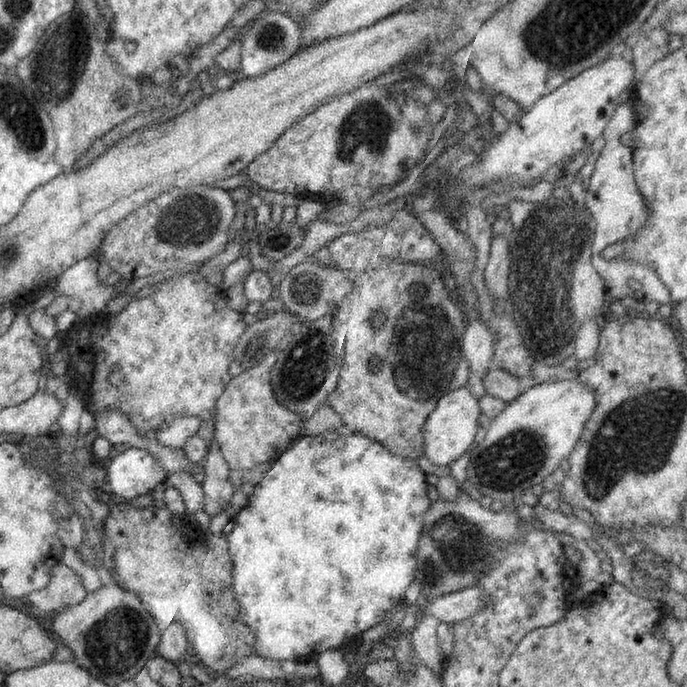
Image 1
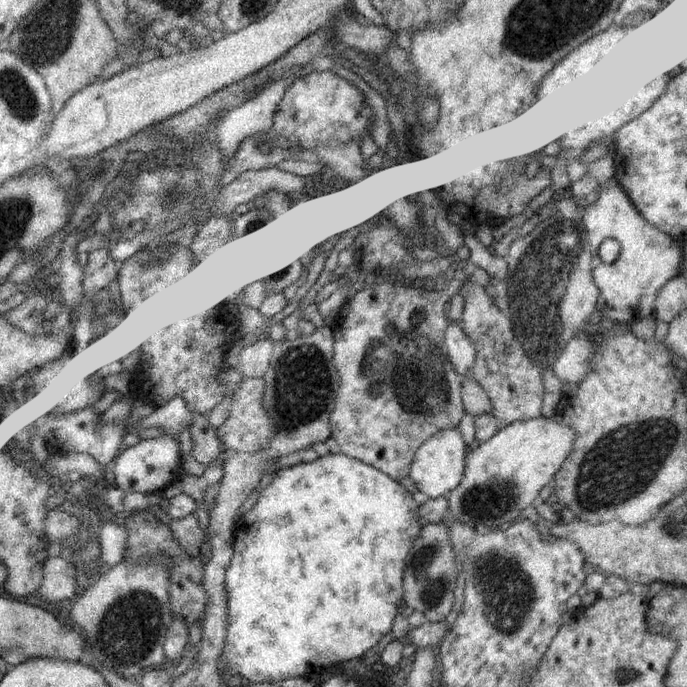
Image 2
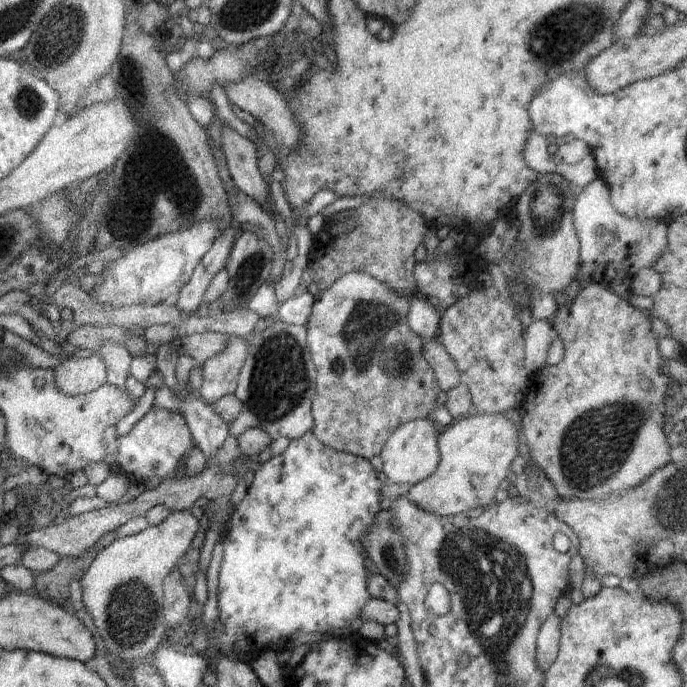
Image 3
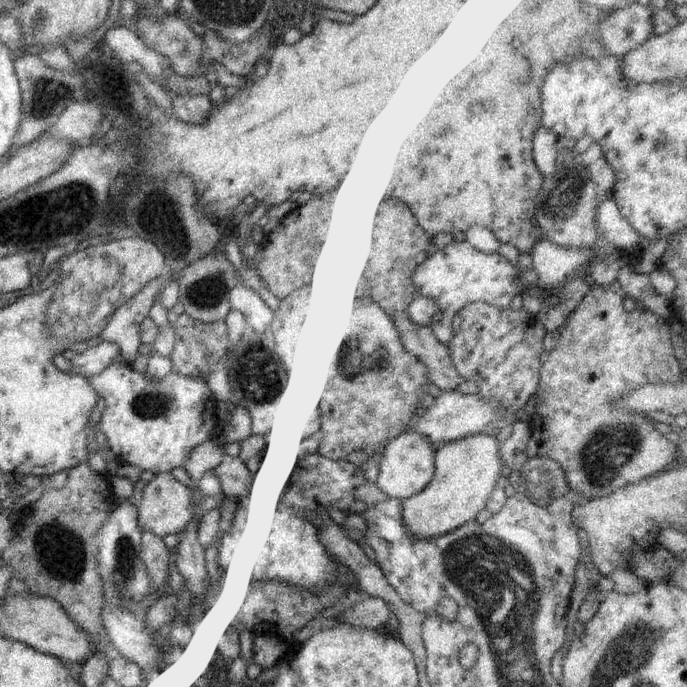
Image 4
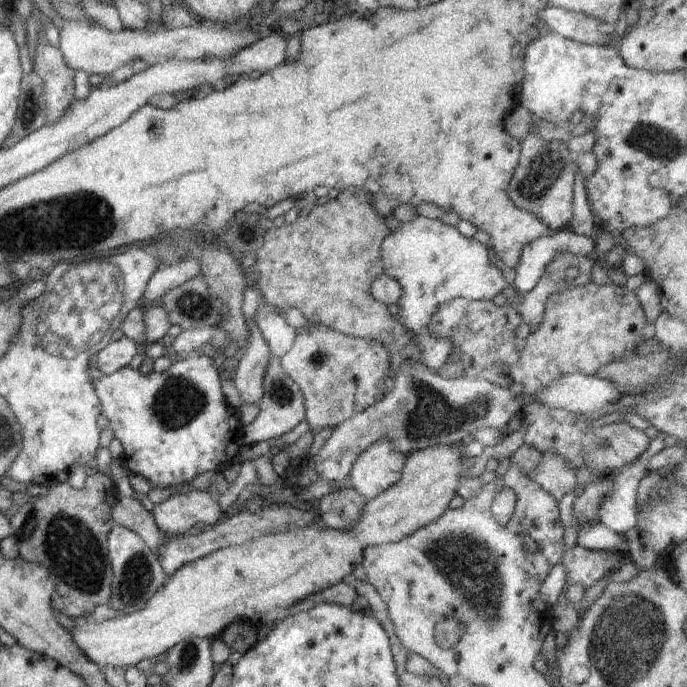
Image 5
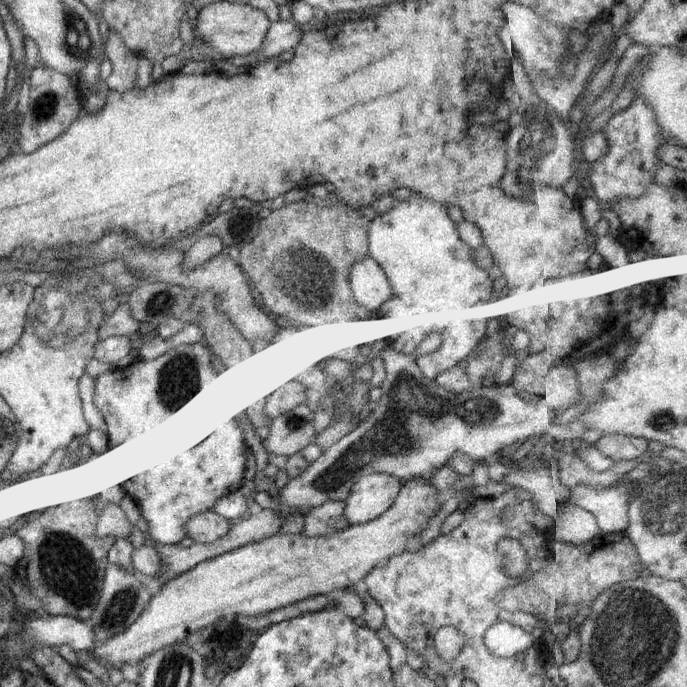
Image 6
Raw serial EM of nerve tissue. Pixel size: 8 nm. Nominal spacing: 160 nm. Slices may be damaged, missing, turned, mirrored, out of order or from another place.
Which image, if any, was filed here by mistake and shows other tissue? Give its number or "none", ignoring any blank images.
none

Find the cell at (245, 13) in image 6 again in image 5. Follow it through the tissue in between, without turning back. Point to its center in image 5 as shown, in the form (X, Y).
(88, 47)

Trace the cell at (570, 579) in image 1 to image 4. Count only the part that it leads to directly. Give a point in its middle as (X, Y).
(514, 580)

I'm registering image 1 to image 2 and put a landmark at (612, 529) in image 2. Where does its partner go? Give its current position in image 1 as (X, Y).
(612, 512)

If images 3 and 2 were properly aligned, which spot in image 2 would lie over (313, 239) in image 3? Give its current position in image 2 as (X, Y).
(324, 257)

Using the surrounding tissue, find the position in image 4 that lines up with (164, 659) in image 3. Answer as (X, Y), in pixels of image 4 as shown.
(149, 652)

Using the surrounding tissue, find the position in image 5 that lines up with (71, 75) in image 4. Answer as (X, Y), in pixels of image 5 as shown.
(85, 81)

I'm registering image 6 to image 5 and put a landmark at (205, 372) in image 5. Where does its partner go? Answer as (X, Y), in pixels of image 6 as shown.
(199, 364)

